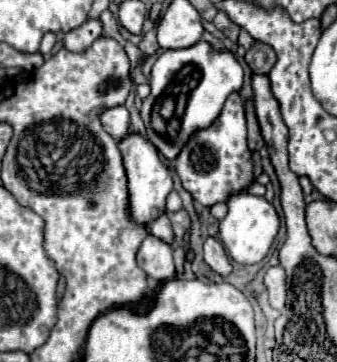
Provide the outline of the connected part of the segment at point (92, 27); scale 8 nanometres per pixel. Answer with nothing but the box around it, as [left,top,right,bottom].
[65,18,103,52]

